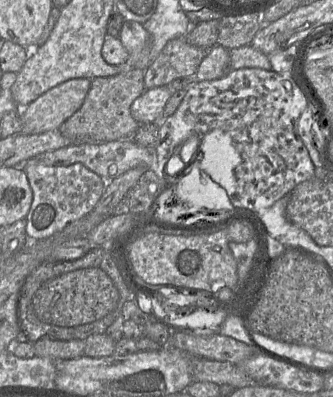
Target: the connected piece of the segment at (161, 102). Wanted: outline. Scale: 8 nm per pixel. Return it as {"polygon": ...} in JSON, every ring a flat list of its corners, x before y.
{"polygon":[[167,87,145,90,132,103,130,107,131,116,138,124,154,123,161,117,171,95]]}

